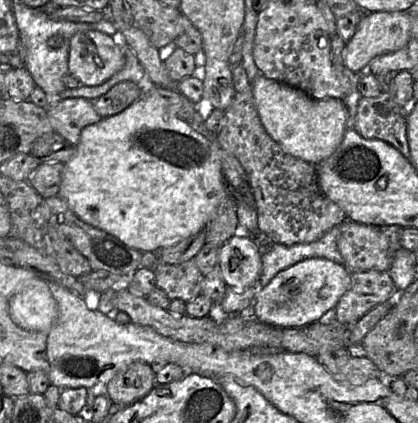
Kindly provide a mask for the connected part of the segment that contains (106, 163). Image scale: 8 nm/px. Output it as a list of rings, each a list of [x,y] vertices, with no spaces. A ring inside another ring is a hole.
[[[154,87],[151,91],[143,93],[137,101],[122,112],[102,118],[99,122],[83,128],[80,140],[76,144],[75,155],[64,164],[60,189],[56,196],[62,198],[82,221],[115,236],[127,246],[141,252],[158,252],[204,230],[227,194],[218,147],[212,135],[194,129],[189,123],[171,113]]]

